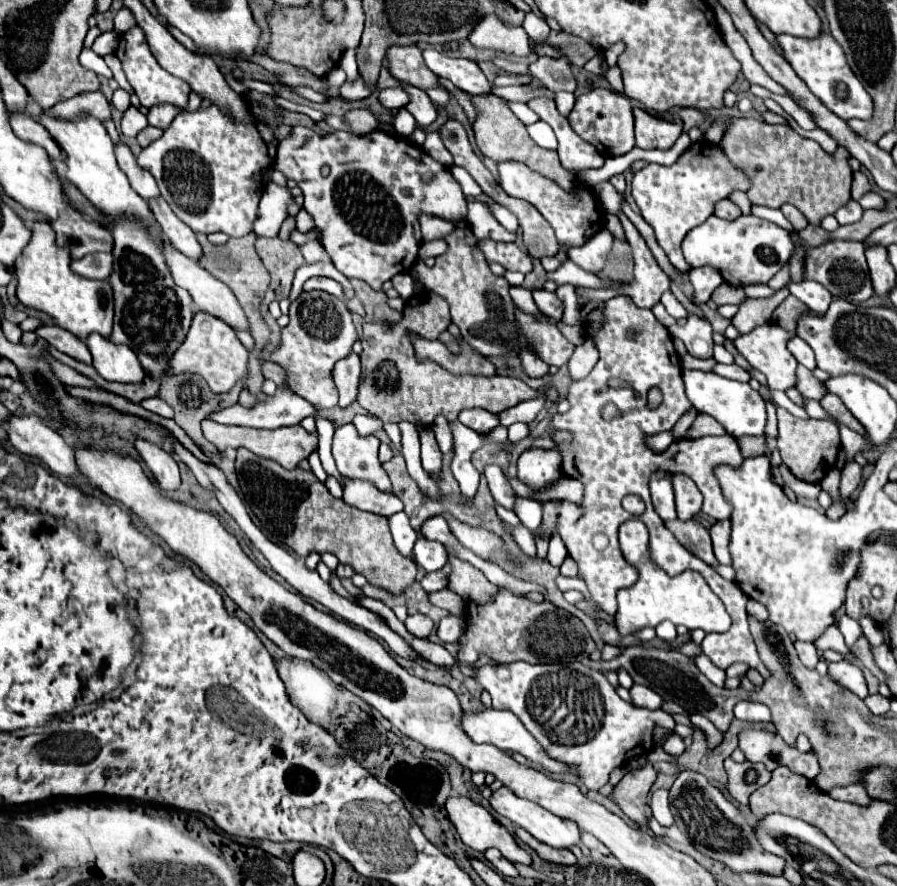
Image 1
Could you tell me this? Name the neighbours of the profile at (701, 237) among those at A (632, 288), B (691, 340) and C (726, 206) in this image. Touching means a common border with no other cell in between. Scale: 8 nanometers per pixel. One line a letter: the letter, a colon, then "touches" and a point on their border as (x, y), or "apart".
A: apart
B: apart
C: touches (725, 218)

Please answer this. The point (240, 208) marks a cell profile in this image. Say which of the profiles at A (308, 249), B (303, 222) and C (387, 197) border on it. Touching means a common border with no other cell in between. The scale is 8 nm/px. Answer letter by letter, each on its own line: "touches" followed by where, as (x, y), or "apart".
A: apart
B: apart
C: touches (278, 145)

